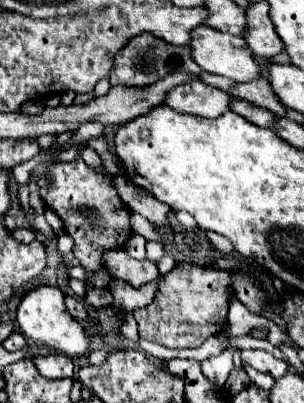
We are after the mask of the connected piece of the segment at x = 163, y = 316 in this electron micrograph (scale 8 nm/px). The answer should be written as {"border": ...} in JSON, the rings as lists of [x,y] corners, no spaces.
{"border":[[[187,261],[177,263],[177,267],[159,283],[155,301],[133,313],[139,325],[139,337],[171,349],[199,347],[205,337],[219,333],[227,325],[229,285],[231,275],[227,271],[201,267]]]}

